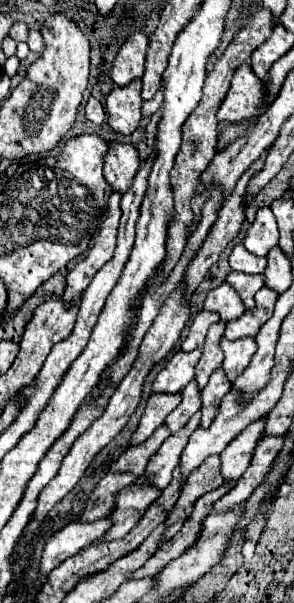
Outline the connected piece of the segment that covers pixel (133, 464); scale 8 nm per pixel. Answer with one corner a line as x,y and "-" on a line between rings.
158,427
158,431
154,431
144,443
136,445
136,447
128,447
112,465
110,471
112,473
134,473
134,475
142,475
144,467
148,463
148,459
152,457
152,453
162,445
162,441
170,435
170,431
166,427

